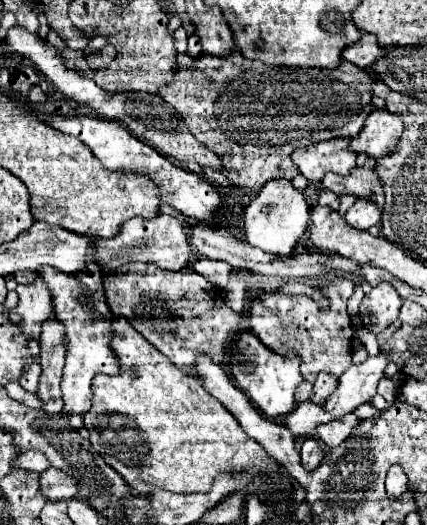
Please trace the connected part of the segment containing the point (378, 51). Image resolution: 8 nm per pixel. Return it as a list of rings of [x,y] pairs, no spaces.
[[[364,34],[358,42],[354,42],[352,46],[346,46],[342,52],[342,58],[360,66],[360,68],[370,68],[378,58],[386,56],[392,48],[382,48],[378,46],[378,40],[372,34]]]

